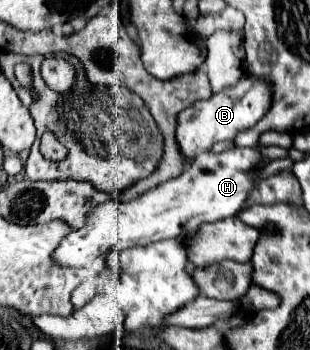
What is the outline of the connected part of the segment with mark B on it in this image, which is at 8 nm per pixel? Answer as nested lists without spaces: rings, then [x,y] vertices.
[[[240,77],[240,81],[232,87],[226,87],[224,91],[212,95],[206,101],[196,101],[192,107],[184,109],[180,113],[178,129],[176,129],[176,139],[180,145],[180,151],[184,153],[186,159],[192,159],[196,149],[210,151],[212,143],[216,141],[234,141],[240,131],[246,131],[260,121],[272,105],[272,89],[266,79],[260,77]]]

